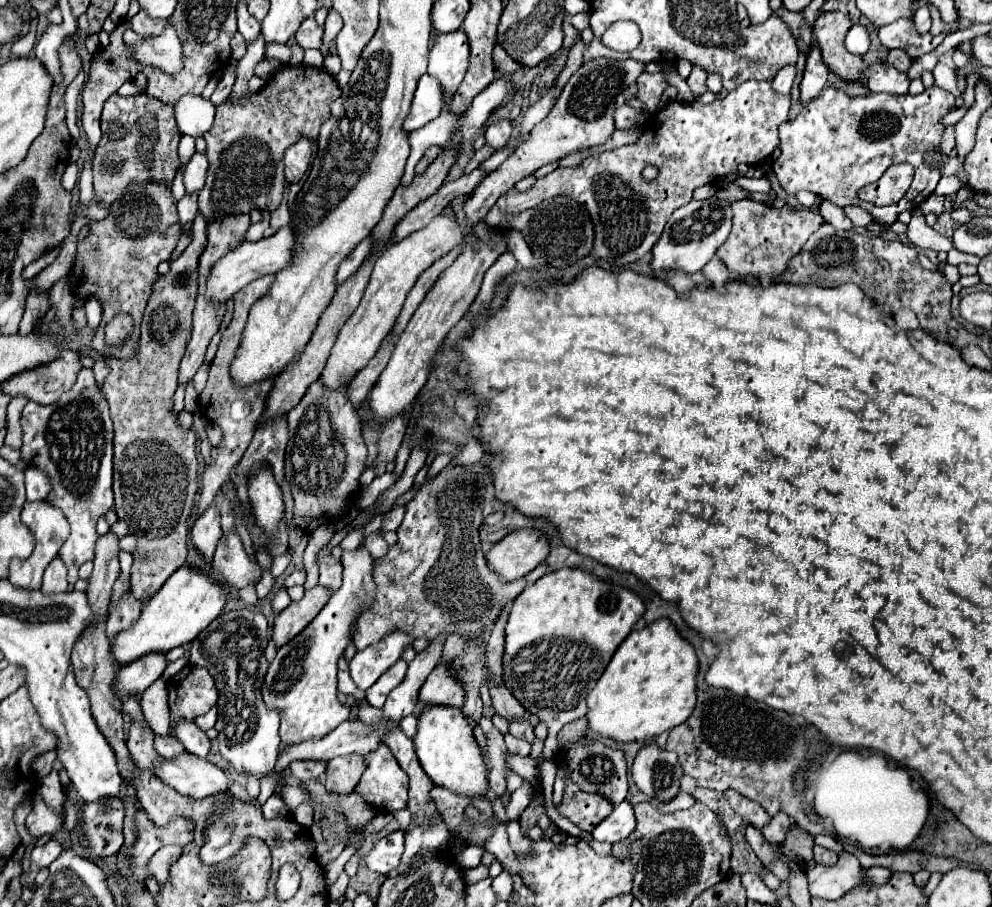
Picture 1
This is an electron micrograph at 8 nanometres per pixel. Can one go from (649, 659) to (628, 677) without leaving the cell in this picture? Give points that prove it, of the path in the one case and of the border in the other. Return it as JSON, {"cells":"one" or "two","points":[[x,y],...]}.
{"cells":"one","points":[[649,670]]}

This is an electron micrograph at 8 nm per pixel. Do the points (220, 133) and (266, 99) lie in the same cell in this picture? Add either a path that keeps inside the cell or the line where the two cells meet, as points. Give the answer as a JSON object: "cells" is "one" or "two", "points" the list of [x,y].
{"cells":"one","points":[[225,136]]}

